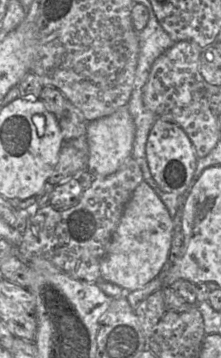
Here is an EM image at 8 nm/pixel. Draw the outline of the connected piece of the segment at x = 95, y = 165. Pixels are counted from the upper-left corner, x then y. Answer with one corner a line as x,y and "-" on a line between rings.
127,106
88,122
88,170
94,176
114,173
132,156
134,137
135,125

